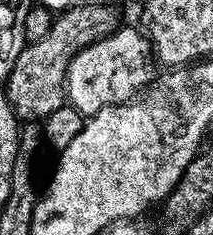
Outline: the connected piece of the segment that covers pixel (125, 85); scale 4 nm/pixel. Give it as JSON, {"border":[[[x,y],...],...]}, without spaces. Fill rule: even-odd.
{"border":[[[126,25],[120,26],[112,35],[81,49],[73,61],[69,61],[65,99],[84,117],[101,113],[101,109],[118,103],[130,103],[136,98],[135,90],[147,79],[147,58],[150,60],[153,55],[148,36],[139,31]]]}

